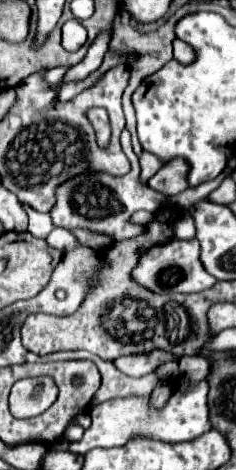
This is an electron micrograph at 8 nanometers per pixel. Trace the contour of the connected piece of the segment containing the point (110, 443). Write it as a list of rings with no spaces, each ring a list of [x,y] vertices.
[[[201,380],[195,384],[187,382],[183,392],[175,392],[173,388],[173,394],[163,408],[153,408],[151,396],[127,396],[101,402],[89,410],[91,426],[85,430],[81,442],[73,442],[69,450],[75,454],[87,454],[91,448],[125,446],[133,438],[153,438],[169,444],[189,442],[213,428],[209,420],[207,394],[209,394],[209,382]]]

